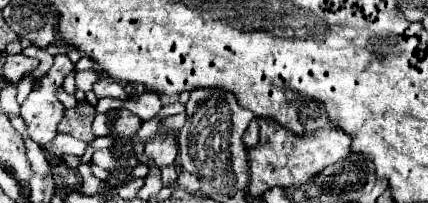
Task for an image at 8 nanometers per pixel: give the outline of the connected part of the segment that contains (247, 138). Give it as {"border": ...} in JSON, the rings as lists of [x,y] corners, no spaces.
{"border":[[[252,120],[244,132],[244,146],[252,148],[252,146],[256,146],[256,142],[258,142],[258,122]]]}

